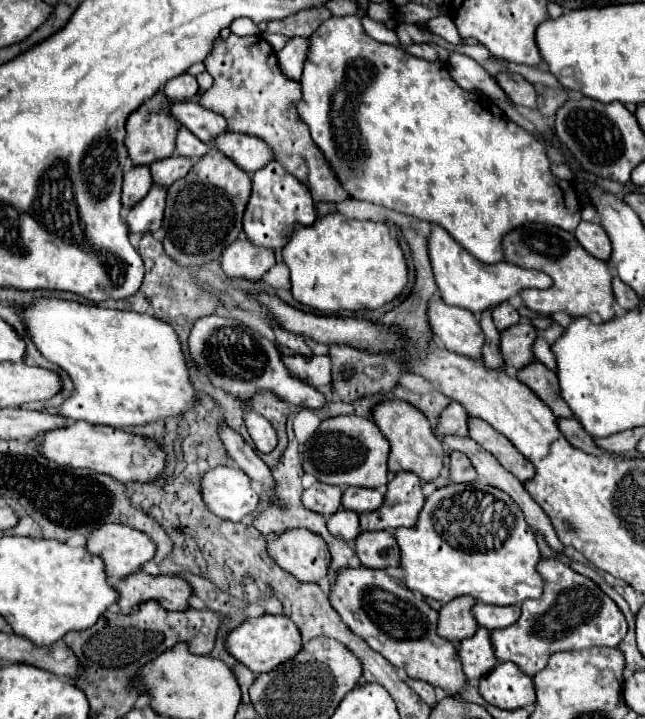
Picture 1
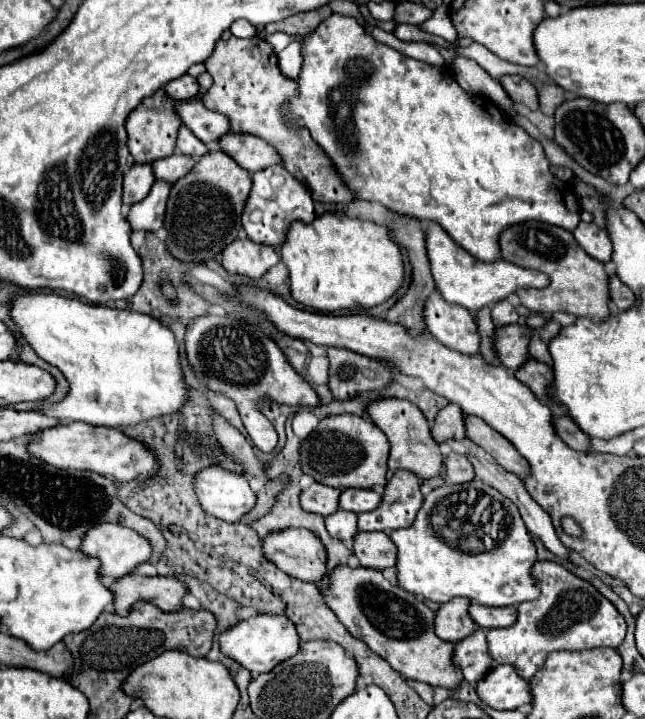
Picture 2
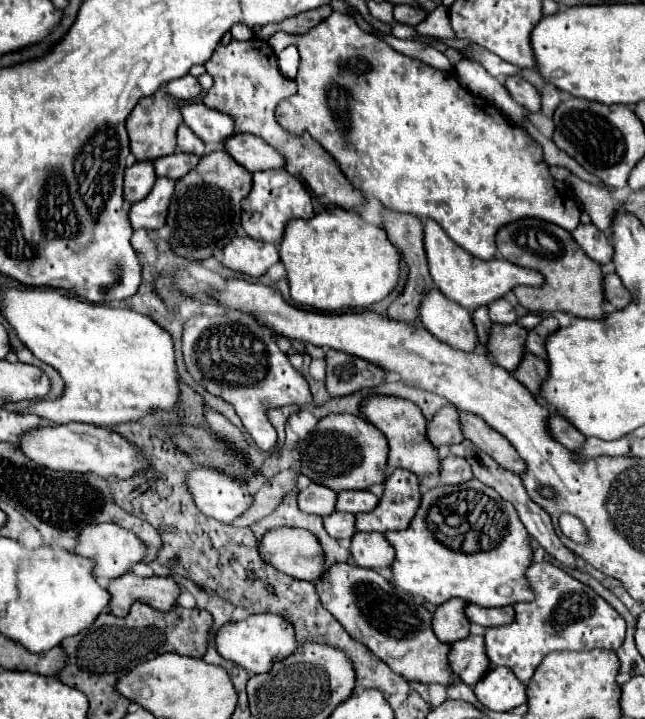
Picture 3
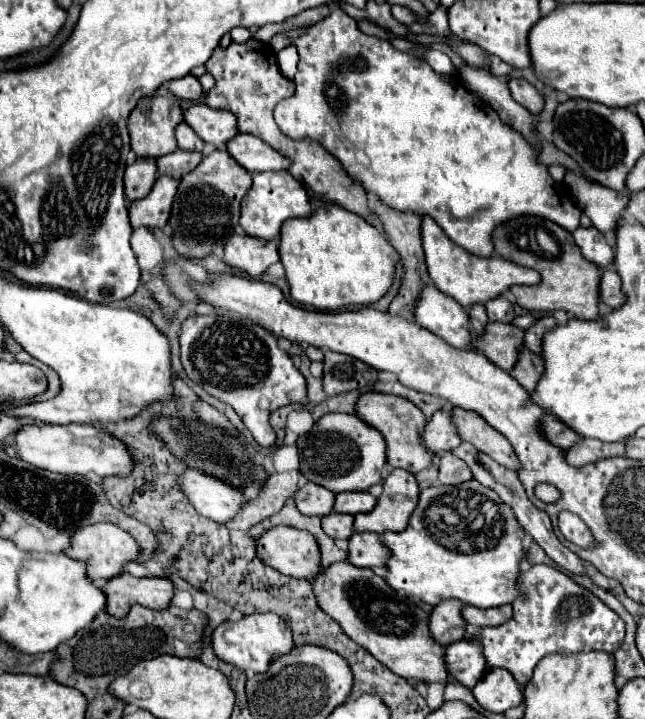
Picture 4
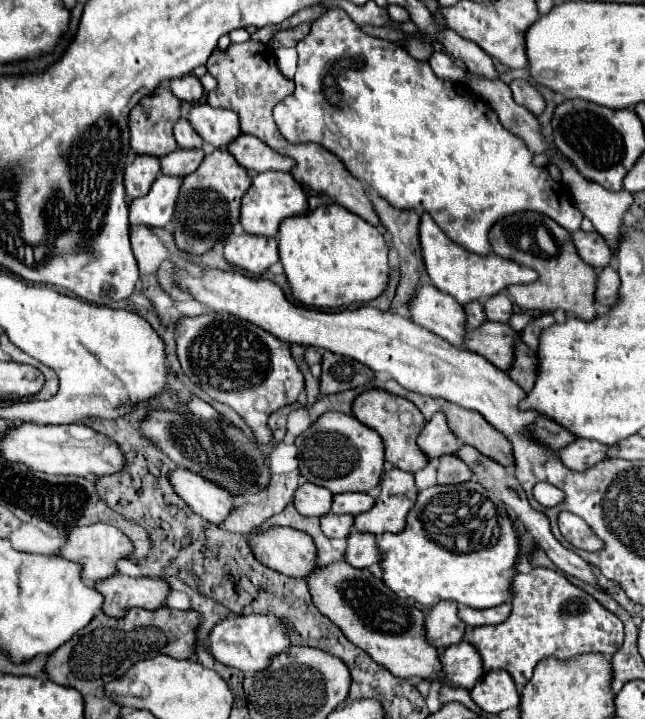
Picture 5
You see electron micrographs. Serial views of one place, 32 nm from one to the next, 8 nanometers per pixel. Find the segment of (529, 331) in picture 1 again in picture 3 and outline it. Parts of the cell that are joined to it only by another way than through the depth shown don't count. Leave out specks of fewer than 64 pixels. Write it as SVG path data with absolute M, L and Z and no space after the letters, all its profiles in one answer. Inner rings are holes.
M494 324L488 340L488 354L492 354L498 366L514 372L526 352L526 336L528 330L520 324Z

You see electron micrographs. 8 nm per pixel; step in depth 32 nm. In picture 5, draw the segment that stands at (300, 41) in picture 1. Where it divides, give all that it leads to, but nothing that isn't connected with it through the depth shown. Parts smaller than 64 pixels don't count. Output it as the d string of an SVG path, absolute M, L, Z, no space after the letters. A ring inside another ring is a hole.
M278 48L278 50L276 50L276 56L278 56L280 72L282 72L284 76L288 76L288 78L294 78L296 62L298 62L296 48Z

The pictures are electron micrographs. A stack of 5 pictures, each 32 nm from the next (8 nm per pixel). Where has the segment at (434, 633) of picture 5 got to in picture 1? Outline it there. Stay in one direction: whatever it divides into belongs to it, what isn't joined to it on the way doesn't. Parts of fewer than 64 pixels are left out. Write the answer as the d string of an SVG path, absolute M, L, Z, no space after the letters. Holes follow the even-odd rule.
M460 596L440 608L438 634L450 642L460 642L468 636L474 636L478 630L476 618L472 616L472 606L476 600L472 596Z

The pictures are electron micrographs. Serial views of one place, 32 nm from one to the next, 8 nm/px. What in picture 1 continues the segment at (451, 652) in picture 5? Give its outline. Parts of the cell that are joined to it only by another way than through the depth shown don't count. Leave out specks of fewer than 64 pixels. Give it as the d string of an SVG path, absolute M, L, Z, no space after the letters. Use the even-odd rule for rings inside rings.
M480 626L472 638L466 638L458 646L458 656L464 664L464 674L468 680L486 676L496 666L496 654L492 654L490 630Z

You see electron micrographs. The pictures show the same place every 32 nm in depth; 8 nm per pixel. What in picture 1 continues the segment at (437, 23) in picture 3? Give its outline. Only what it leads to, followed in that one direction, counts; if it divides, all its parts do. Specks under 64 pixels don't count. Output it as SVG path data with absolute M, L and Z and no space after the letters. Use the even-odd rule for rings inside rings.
M446 14L428 20L428 30L434 32L434 34L438 34L440 38L444 38L446 42L450 42L454 46L462 46L464 44L462 38L460 38L460 34L458 34L458 30L456 30L456 26L454 26L454 22L452 22L452 18L446 16Z

